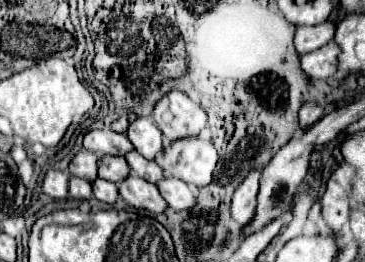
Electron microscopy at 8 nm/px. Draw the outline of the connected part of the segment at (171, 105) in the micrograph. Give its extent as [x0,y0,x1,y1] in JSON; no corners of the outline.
[153,90,207,142]

